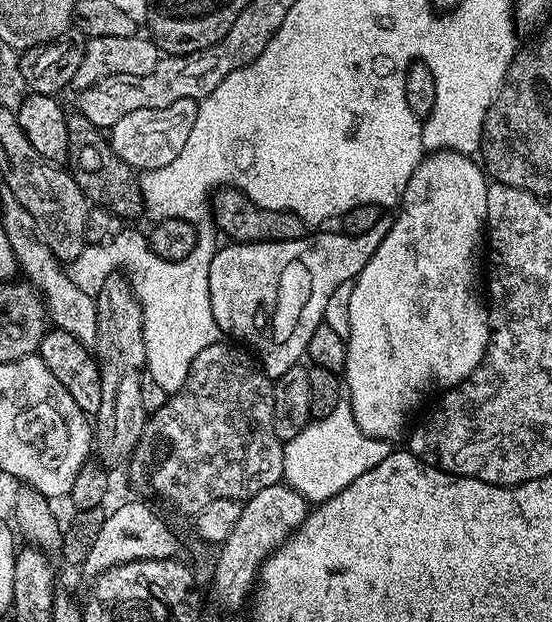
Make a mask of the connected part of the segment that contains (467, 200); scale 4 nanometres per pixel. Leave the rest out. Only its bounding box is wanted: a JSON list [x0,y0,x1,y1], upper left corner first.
[344,152,492,442]

